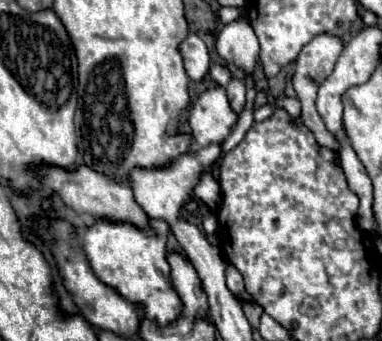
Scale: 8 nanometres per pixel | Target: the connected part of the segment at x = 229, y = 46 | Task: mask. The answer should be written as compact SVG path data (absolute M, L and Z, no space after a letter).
M243 18L233 20L217 36L217 52L225 62L237 64L245 72L253 72L257 62L257 36L253 34L253 28Z

